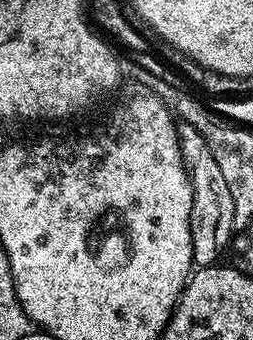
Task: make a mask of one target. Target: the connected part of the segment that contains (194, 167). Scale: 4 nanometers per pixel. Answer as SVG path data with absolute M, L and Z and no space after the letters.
M185 123L177 126L178 142L182 152L182 161L186 164L186 174L192 183L192 209L190 215L190 230L192 231L192 255L194 265L219 264L222 252L231 248L231 242L236 234L234 216L236 207L232 207L232 191L228 191L228 182L220 171L204 135L196 131L196 127Z

